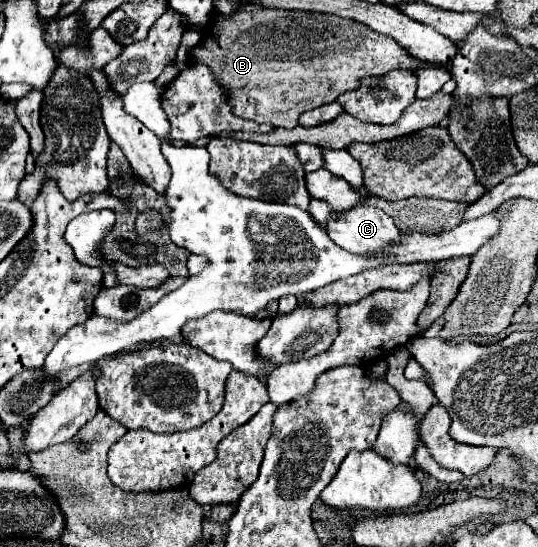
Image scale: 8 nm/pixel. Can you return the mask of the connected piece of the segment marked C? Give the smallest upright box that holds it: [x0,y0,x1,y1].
[325,204,401,254]

